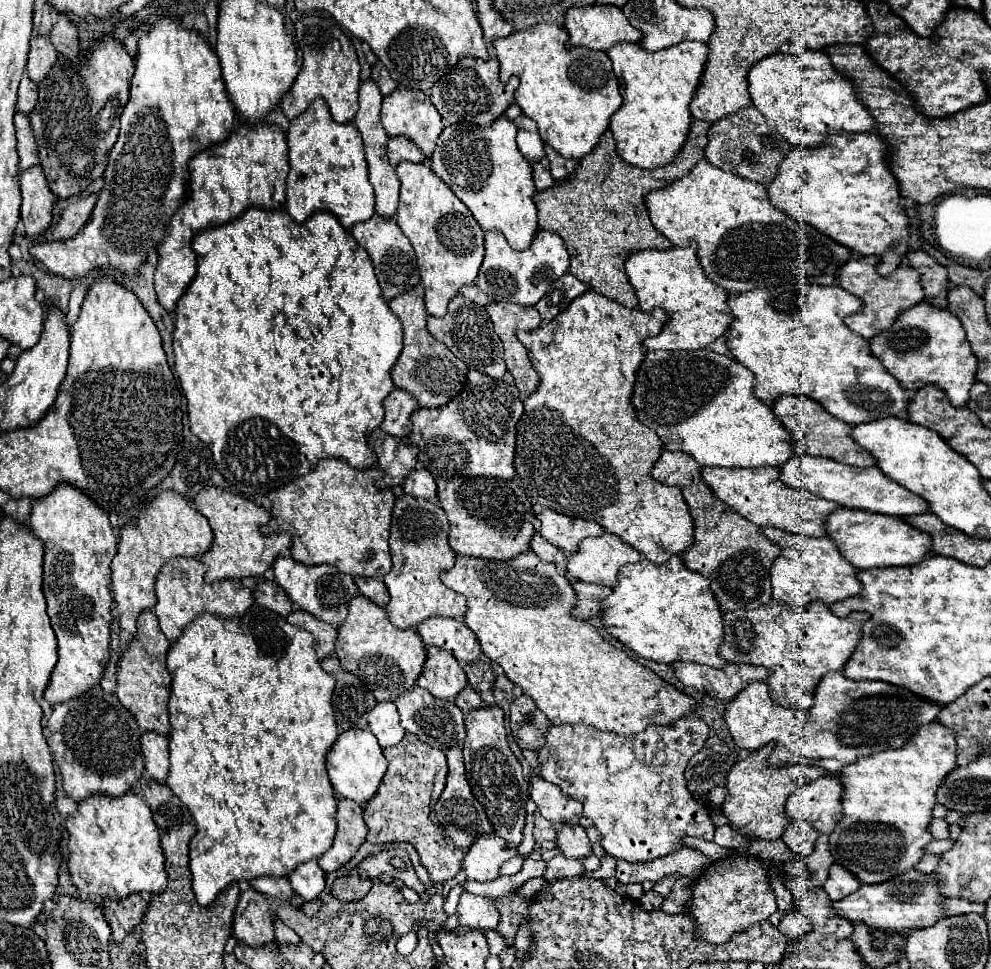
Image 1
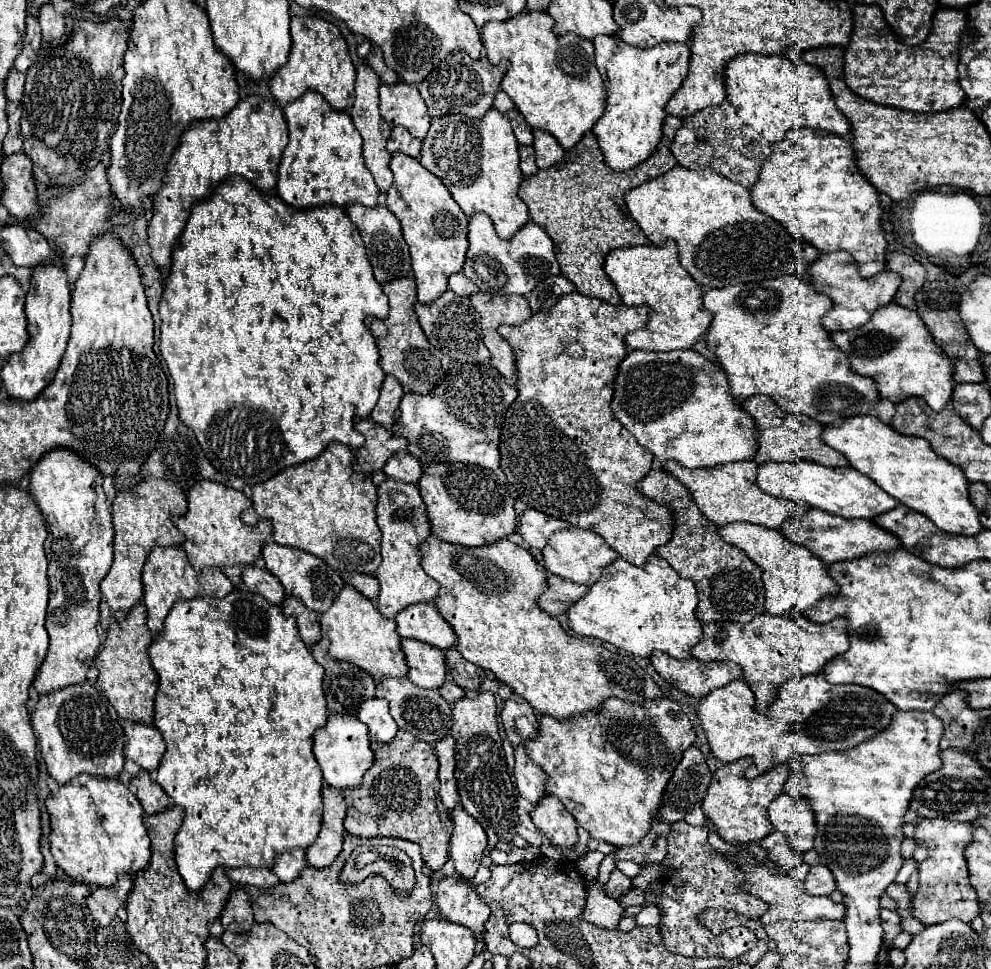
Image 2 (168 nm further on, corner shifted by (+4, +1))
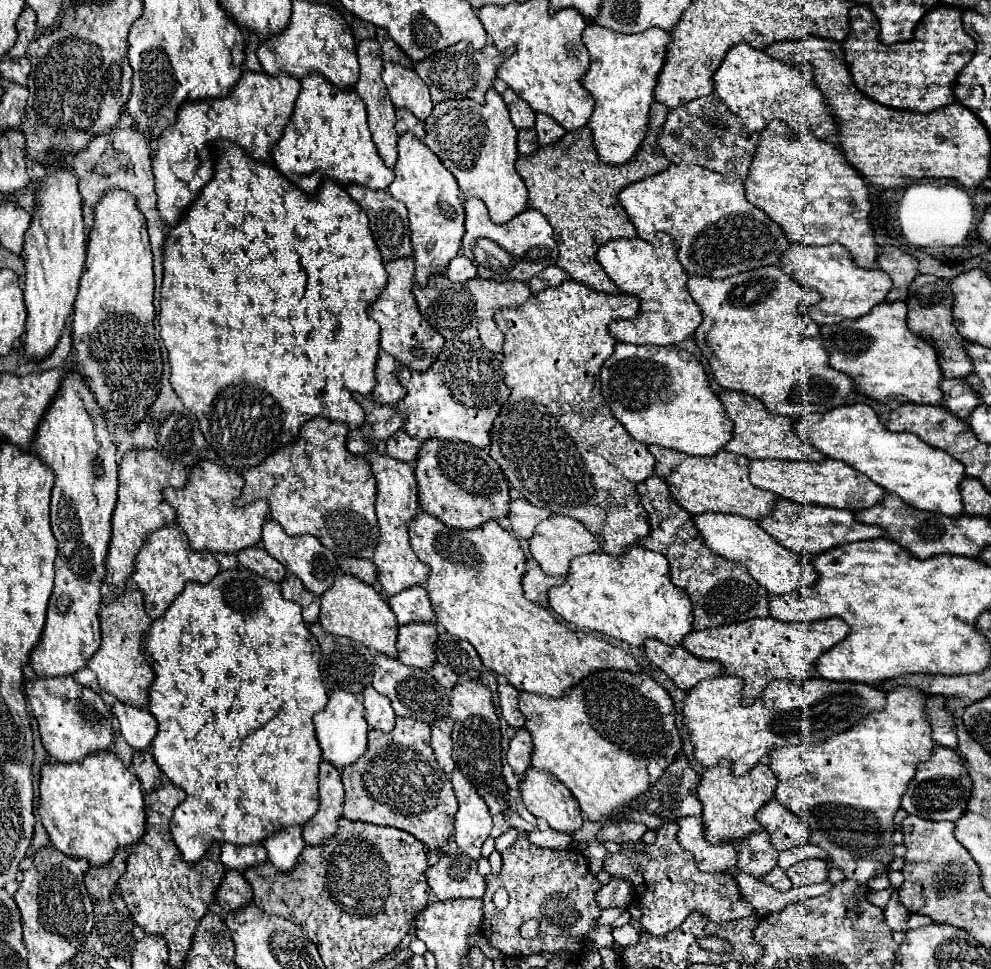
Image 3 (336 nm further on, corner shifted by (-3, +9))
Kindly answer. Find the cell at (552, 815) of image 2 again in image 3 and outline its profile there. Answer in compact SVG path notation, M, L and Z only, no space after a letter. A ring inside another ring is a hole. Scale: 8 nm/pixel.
M528 768L520 792L526 810L536 818L544 818L552 830L566 834L580 830L582 816L578 802L554 774Z

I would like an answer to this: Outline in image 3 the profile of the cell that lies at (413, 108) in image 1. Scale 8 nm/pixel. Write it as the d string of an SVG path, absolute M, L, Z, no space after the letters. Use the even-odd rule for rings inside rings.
M384 62L382 80L396 108L408 108L416 118L426 120L434 108L428 86L418 78L414 70L408 70L394 62Z

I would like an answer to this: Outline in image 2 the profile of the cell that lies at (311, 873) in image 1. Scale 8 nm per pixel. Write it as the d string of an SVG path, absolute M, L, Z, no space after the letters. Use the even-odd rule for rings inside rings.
M289 850L287 854L281 854L273 866L273 872L281 878L281 882L293 882L301 876L301 870L307 866L305 862L305 850Z

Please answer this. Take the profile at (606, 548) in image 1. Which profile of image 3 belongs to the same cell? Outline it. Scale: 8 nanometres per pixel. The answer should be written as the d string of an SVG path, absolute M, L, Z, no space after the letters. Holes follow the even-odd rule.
M554 516L554 518L548 518L548 520L540 522L536 526L536 530L534 530L534 536L528 542L530 542L532 558L550 576L566 576L568 574L568 562L574 556L590 554L590 552L598 550L596 536L588 534L588 530L580 522L576 522L576 520L568 518L568 516Z

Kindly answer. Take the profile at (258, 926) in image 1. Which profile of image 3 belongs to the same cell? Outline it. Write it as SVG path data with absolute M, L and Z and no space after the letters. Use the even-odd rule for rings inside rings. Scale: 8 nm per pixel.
M226 870L222 882L220 882L218 890L216 890L216 902L226 912L238 910L238 908L246 906L248 902L252 902L252 888L244 880L242 872Z

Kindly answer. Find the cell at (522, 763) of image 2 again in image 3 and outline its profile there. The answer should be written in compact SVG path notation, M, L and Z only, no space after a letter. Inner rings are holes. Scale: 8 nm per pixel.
M520 728L510 738L510 752L506 756L508 764L512 766L518 778L524 778L524 770L530 766L530 754L532 754L532 738L528 736L528 730Z

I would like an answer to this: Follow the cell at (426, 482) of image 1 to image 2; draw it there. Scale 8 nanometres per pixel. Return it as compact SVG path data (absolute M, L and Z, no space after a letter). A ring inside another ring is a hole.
M397 452L393 454L383 472L393 478L393 480L399 480L399 482L407 482L407 484L417 484L421 474L423 474L423 466L417 458L413 458L409 452Z

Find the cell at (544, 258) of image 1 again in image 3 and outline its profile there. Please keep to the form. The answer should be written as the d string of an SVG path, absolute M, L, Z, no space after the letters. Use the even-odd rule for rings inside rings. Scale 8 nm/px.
M468 198L462 202L462 206L464 206L464 228L466 228L462 238L462 254L476 266L478 276L502 282L506 280L528 282L544 268L556 264L558 246L554 242L554 230L550 222L534 208L526 208L506 224L494 224L482 200Z

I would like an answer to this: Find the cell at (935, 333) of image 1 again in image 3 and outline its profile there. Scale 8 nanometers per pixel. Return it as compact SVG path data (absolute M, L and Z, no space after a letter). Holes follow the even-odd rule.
M878 304L868 316L856 320L842 320L832 326L820 326L828 364L848 374L854 380L854 390L880 404L940 404L942 392L938 388L942 372L936 360L936 350L930 342L912 334L906 326L906 304Z

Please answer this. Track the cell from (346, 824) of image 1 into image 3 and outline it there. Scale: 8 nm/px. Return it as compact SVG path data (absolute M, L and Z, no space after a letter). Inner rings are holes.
M320 764L318 774L318 790L320 790L320 808L312 816L310 822L302 826L302 838L306 844L316 846L330 838L336 832L338 820L342 816L342 800L344 800L344 786L340 780L340 772L328 764Z

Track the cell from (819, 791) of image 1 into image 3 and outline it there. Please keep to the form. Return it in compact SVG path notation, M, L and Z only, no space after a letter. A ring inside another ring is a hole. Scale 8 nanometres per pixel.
M774 800L766 802L766 806L756 812L756 820L770 834L770 842L776 850L804 846L808 840L808 828L798 822L798 818L790 810Z

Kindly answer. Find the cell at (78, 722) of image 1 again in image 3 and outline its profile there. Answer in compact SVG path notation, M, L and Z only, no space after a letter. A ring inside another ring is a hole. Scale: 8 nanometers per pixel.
M72 676L36 678L24 682L24 694L38 722L42 746L48 756L58 762L78 762L84 756L108 750L114 740L110 706L94 690L80 686Z

